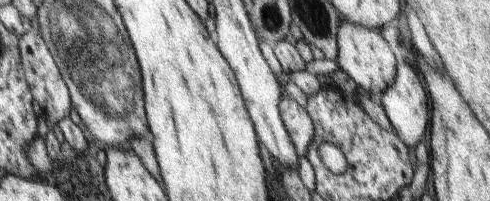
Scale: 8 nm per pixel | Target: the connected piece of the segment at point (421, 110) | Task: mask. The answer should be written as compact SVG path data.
M403 60L397 62L396 65L396 84L388 87L388 92L384 92L384 96L379 96L381 107L385 112L386 118L391 124L392 131L399 137L408 148L415 148L420 143L420 138L426 132L428 126L428 100L426 100L426 92L422 88L422 82L418 80L418 76L414 74L414 70L410 66L406 66Z

